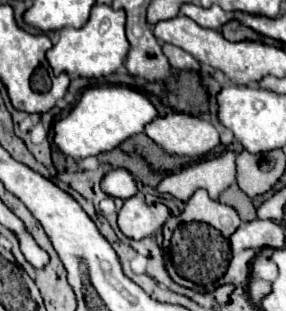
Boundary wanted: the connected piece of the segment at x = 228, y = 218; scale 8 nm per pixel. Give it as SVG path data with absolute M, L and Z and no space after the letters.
M196 190L192 194L192 198L186 202L184 210L178 216L170 216L164 222L164 226L162 226L162 234L164 234L162 248L164 250L170 248L170 236L178 228L178 224L194 222L194 220L196 222L206 222L206 224L214 226L224 236L232 236L242 226L242 220L240 220L240 216L238 216L238 212L234 208L224 206L220 202L214 202L206 194L206 190Z

